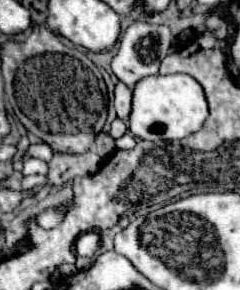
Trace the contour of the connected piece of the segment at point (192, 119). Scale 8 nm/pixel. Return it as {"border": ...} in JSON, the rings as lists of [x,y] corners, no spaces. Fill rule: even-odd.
{"border":[[[188,74],[146,76],[138,80],[132,94],[132,112],[128,116],[128,130],[140,140],[182,140],[204,126],[208,118],[208,104],[202,86]]]}

